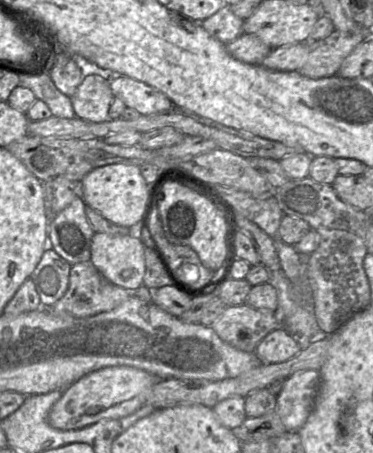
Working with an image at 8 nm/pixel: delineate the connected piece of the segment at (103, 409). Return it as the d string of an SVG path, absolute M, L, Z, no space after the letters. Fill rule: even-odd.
M110 366L93 371L62 391L48 413L51 427L63 431L77 430L103 419L119 419L146 405L152 387L159 379L130 366Z

